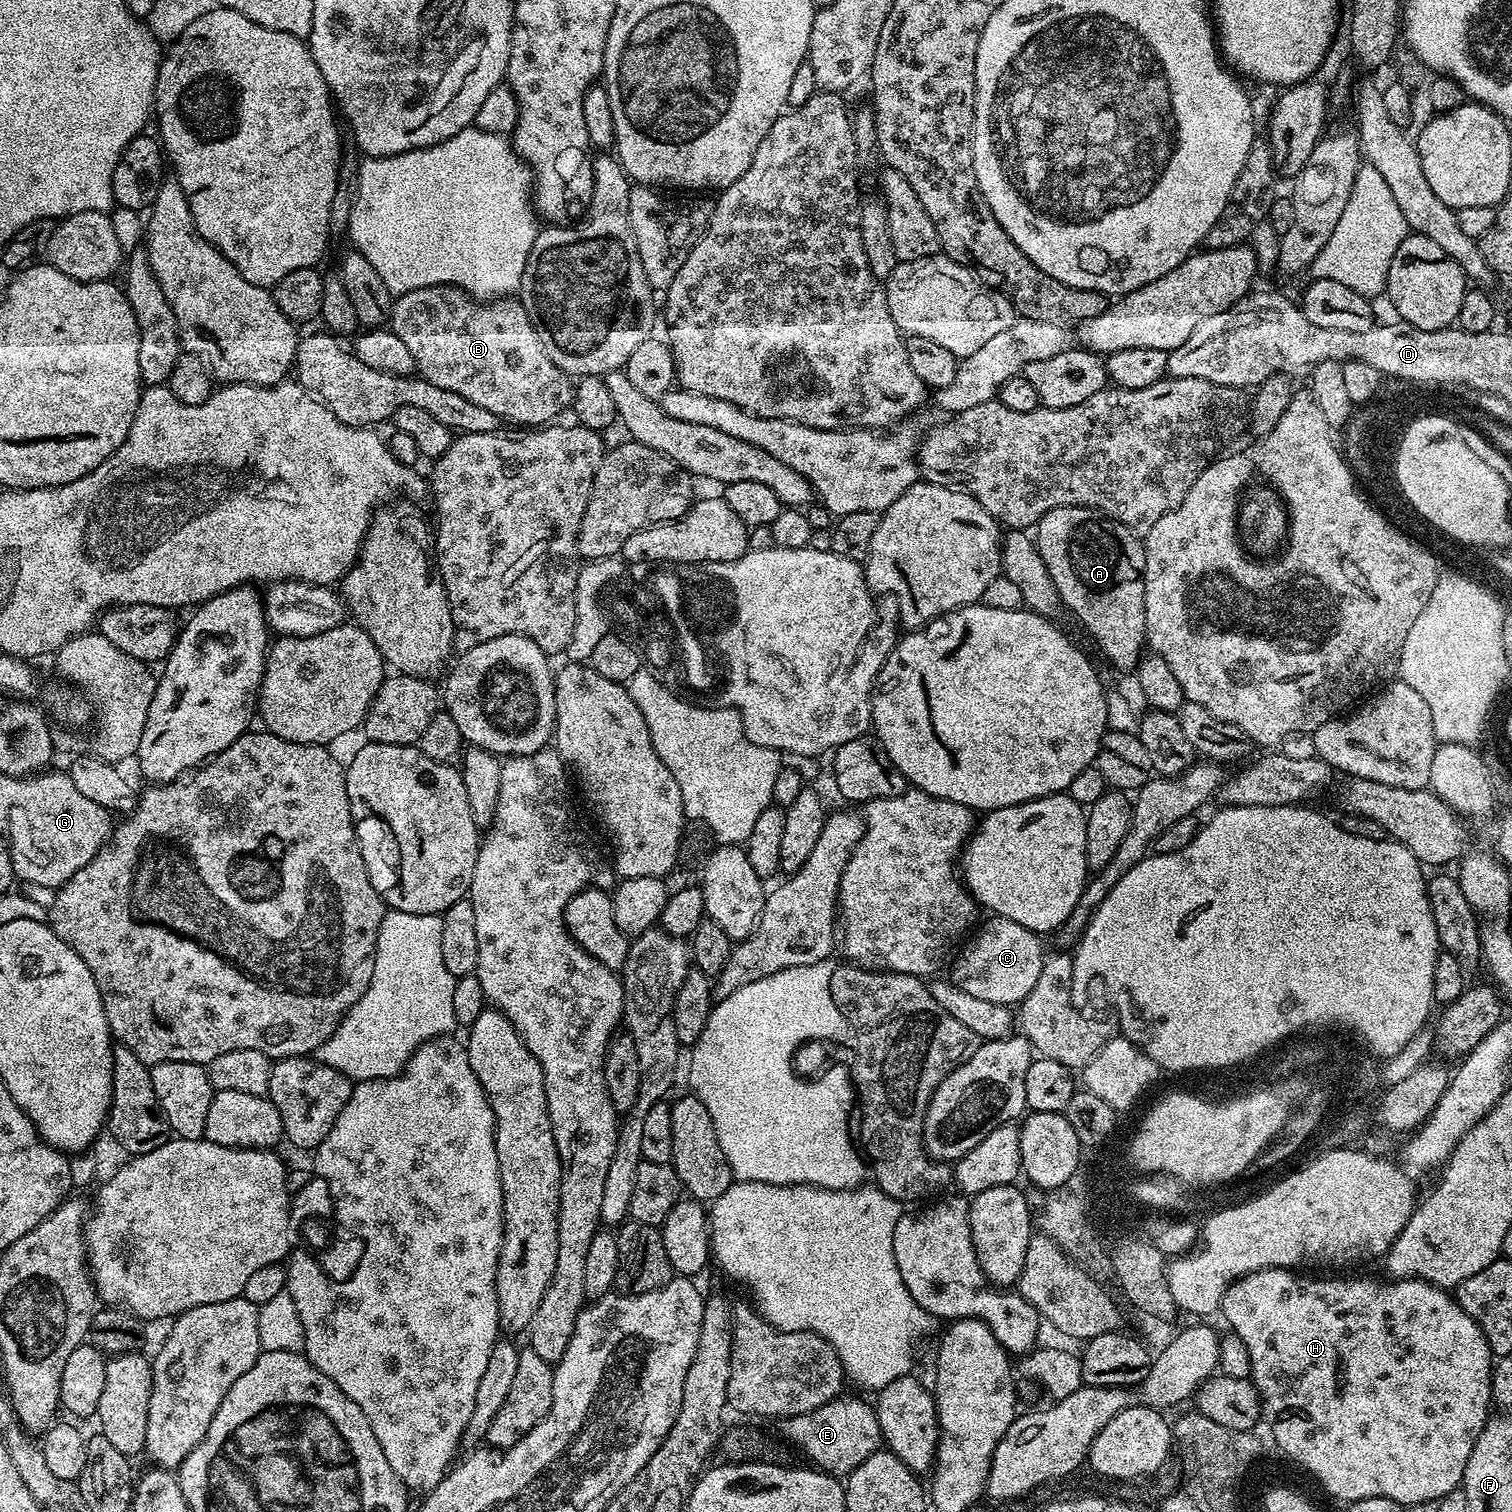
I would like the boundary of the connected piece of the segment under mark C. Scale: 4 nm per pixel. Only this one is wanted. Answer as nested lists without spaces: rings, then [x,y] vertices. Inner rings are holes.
[[[992,916],[984,928],[957,951],[957,958],[948,973],[952,984],[966,994],[976,995],[986,1002],[1016,1006],[1030,994],[1046,959],[1039,933],[1000,916]]]

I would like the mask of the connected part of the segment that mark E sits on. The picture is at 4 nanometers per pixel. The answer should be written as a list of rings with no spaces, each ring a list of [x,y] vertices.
[[[841,1394],[812,1412],[779,1421],[780,1432],[805,1456],[809,1465],[837,1478],[847,1478],[870,1454],[881,1451],[882,1437],[876,1409],[856,1396]]]

